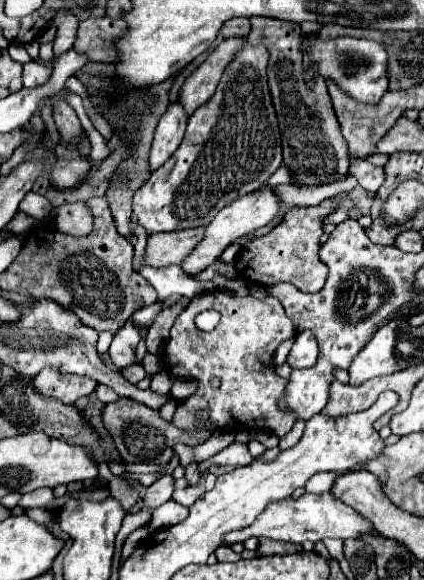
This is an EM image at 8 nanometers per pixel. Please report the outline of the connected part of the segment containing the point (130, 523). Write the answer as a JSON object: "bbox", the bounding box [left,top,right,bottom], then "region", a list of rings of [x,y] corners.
{"bbox":[115,510,152,552],"region":[[[142,510],[135,514],[127,514],[124,517],[121,529],[116,536],[115,552],[122,550],[124,542],[130,533],[149,522],[151,514],[152,510]]]}

